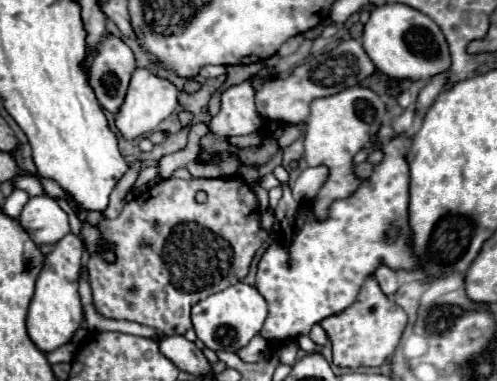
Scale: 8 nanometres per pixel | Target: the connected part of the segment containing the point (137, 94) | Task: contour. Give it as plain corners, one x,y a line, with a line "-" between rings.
136,68
136,72
132,74
132,80
130,80
126,100
120,108
120,112
116,114
116,126
126,140
132,140
146,132
156,130
156,126
162,120
166,120
176,108
178,108
178,88
170,80
158,78
156,74
152,74
146,68

